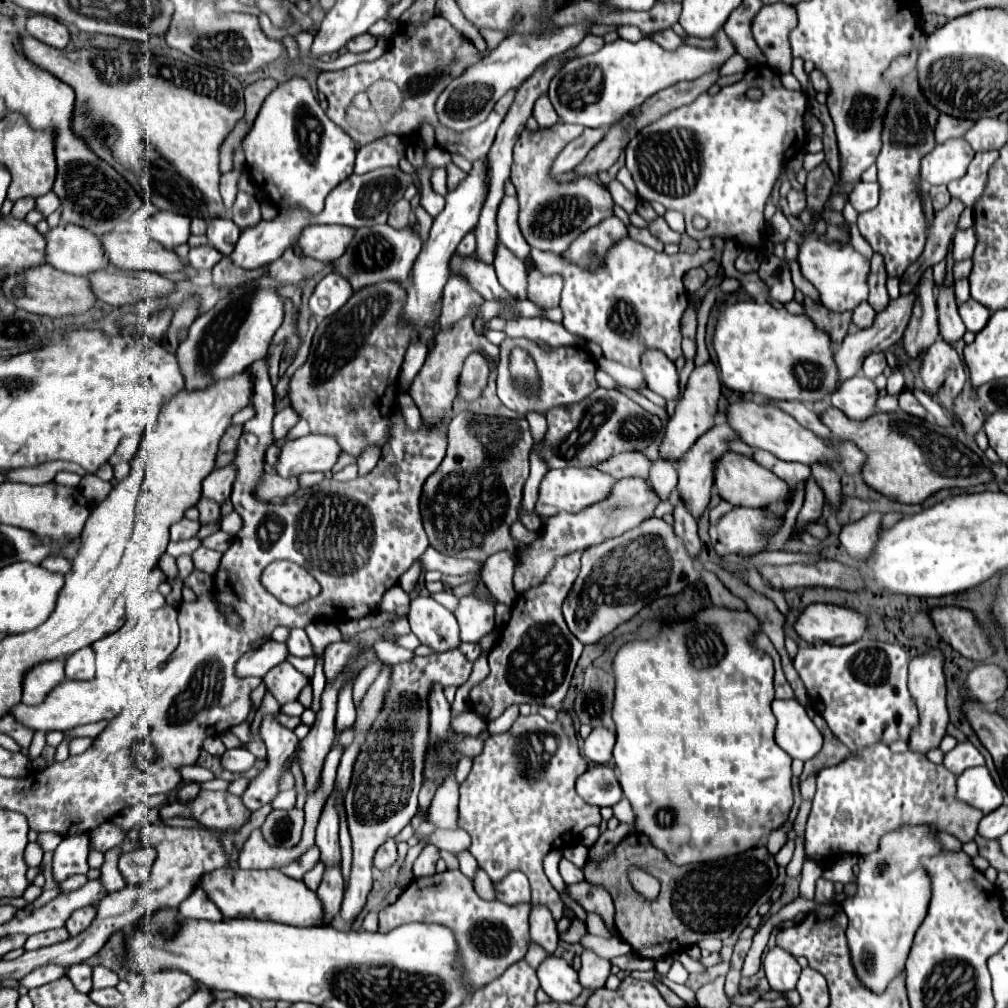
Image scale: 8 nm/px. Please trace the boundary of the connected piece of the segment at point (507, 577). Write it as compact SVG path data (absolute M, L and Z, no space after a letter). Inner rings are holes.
M500 551L484 563L484 571L480 573L480 579L484 579L484 585L490 589L490 593L504 605L512 607L516 601L516 591L512 589L512 573L514 573L514 557L508 551Z

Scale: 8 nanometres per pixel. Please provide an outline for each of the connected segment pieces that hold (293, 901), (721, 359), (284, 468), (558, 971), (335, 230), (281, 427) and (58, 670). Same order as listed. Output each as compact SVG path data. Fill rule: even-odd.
M222 867L200 877L196 887L208 891L208 899L216 903L224 917L250 917L250 919L268 919L276 923L312 927L322 923L322 903L314 891L310 891L302 881L288 879L280 869L240 869L240 867Z
M738 301L722 309L716 331L714 351L718 355L718 367L722 381L740 393L758 393L774 401L802 401L820 403L836 391L836 363L832 359L832 341L826 331L818 329L808 315L792 315L786 309L774 309L766 301Z
M306 435L282 447L276 465L280 477L302 475L306 471L330 471L342 455L342 447L330 435Z
M546 957L536 971L540 987L550 995L552 1001L570 1003L582 991L582 985L578 983L578 973L560 957Z
M312 225L306 227L300 235L300 247L304 255L330 263L332 259L338 259L338 255L344 253L344 247L348 247L348 239L356 229L352 227L336 227L336 225Z
M292 407L277 411L272 423L274 439L282 439L298 421L300 417L296 415L296 411L292 411Z
M48 661L30 669L24 679L22 703L40 705L48 697L48 691L52 691L58 683L64 681L64 665L64 661Z

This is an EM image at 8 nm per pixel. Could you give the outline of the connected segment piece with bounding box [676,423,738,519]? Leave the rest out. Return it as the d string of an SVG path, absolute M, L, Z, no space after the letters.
M720 423L720 425L714 425L710 431L706 431L692 447L690 451L684 455L682 459L682 467L678 467L678 487L676 487L676 493L678 493L678 499L684 499L684 505L692 511L692 515L696 515L696 519L706 511L708 507L708 501L710 501L710 493L712 493L712 475L714 475L714 461L724 453L728 451L728 441L730 439L738 439L736 433L732 431L732 427L728 423Z

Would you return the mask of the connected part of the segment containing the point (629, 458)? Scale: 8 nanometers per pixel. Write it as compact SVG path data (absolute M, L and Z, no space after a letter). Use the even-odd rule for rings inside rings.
M624 451L622 455L612 455L612 459L606 459L606 463L596 463L594 469L604 471L616 479L628 477L628 475L638 475L646 479L648 467L650 467L650 461L644 455Z

